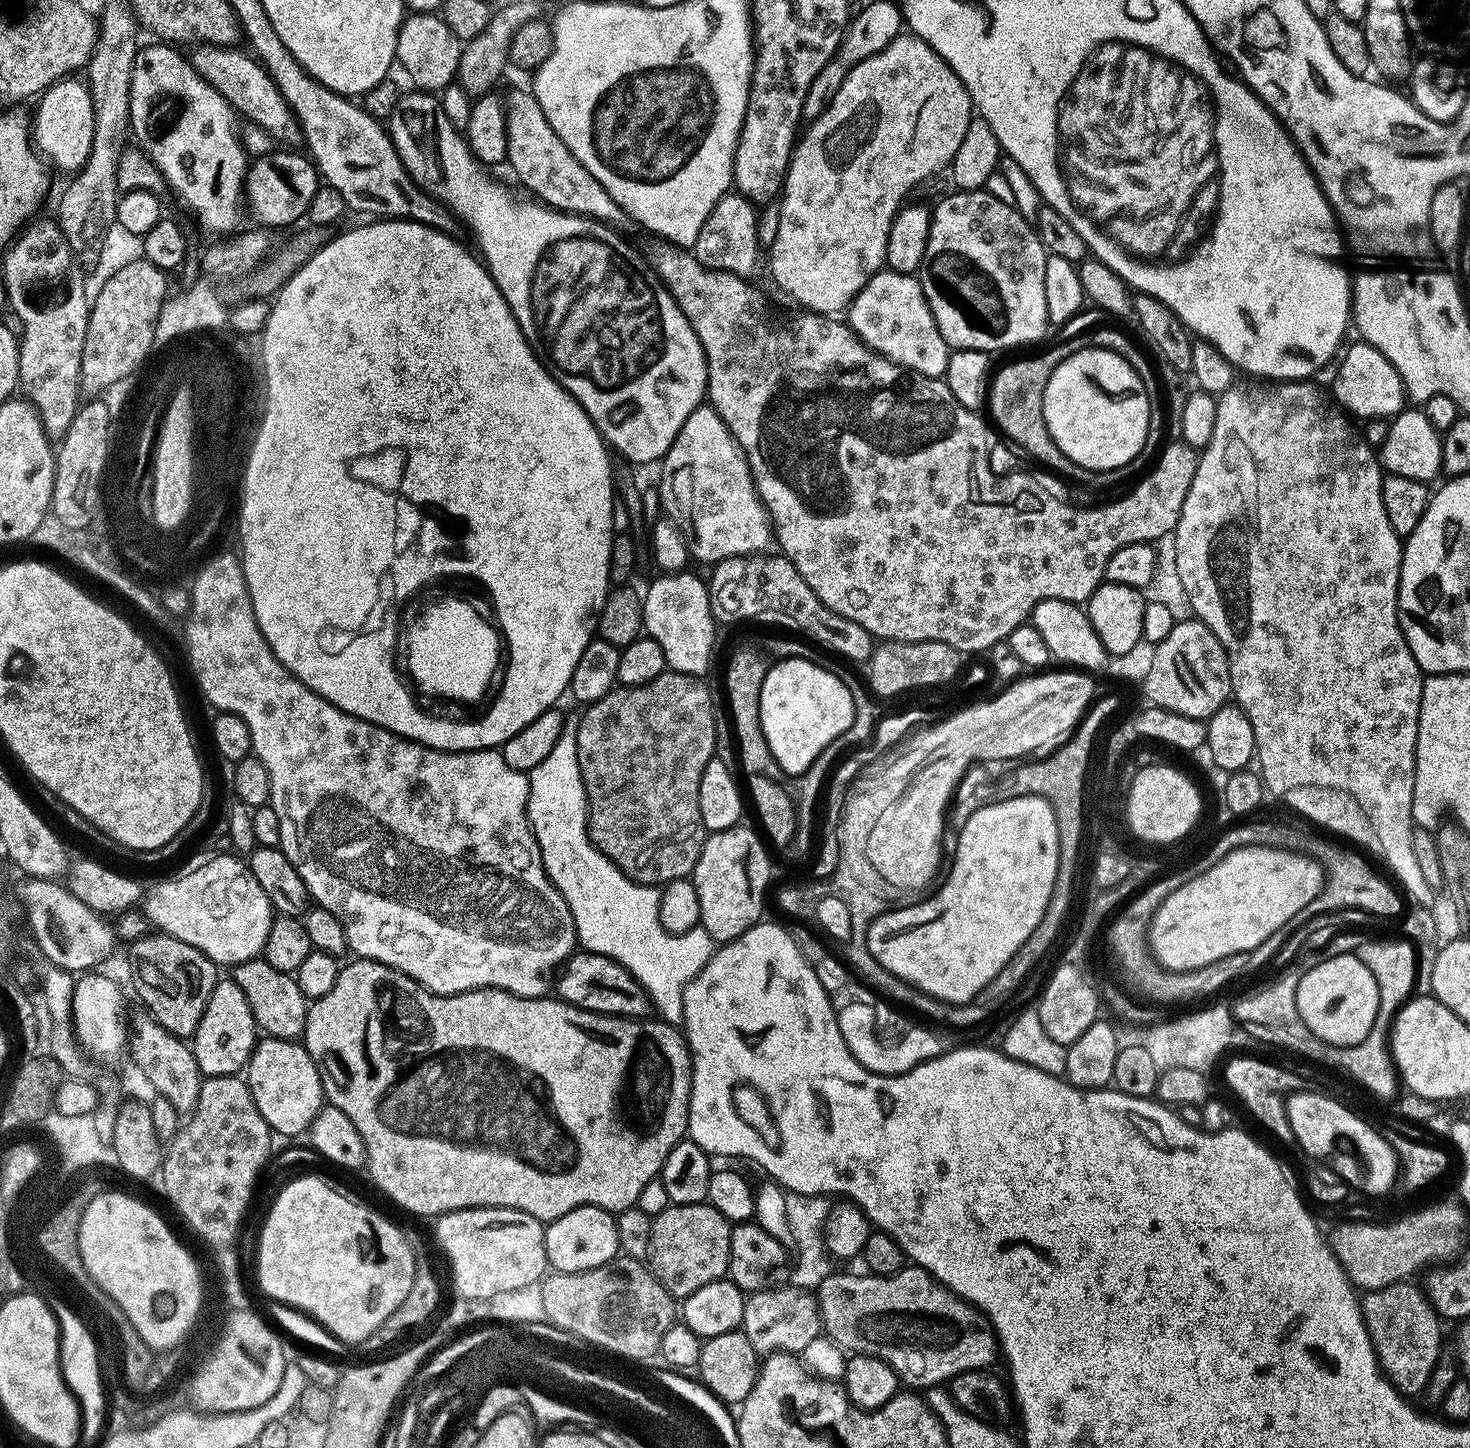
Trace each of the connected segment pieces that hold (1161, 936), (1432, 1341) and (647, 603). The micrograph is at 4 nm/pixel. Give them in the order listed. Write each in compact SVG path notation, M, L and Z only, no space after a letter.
M1259 844L1258 846L1250 846L1249 848L1235 848L1230 854L1226 854L1226 858L1222 858L1222 862L1209 864L1205 872L1193 875L1193 877L1193 880L1185 879L1165 900L1162 900L1160 905L1156 907L1156 911L1153 912L1151 920L1148 921L1146 947L1153 961L1159 967L1169 972L1192 972L1196 968L1209 968L1211 964L1218 962L1222 958L1226 958L1230 954L1249 952L1250 950L1254 950L1254 946L1262 946L1262 942L1271 940L1272 935L1283 924L1292 924L1294 914L1298 914L1307 904L1314 902L1317 894L1324 890L1326 873L1320 861L1311 856L1306 856L1299 852L1292 852L1289 848L1267 848Z
M1412 1282L1391 1284L1389 1288L1364 1292L1362 1311L1372 1346L1376 1349L1376 1359L1385 1375L1403 1395L1409 1398L1416 1398L1419 1392L1421 1395L1428 1387L1430 1374L1434 1374L1442 1345L1442 1317L1428 1301L1428 1293L1423 1287L1416 1285L1415 1288Z
M683 570L680 572L669 572L667 574L657 575L657 580L653 579L649 583L646 591L643 593L642 599L644 602L644 632L651 640L658 642L658 646L662 646L662 654L666 654L666 662L668 668L674 672L681 672L687 676L698 676L701 678L707 677L708 667L712 664L712 647L716 644L716 628L718 629L718 621L712 617L710 610L710 598L708 597L708 585L703 579L699 580L691 570Z

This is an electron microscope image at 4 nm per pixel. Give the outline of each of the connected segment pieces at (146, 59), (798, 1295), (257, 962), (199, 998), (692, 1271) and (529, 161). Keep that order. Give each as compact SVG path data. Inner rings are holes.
M152 42L156 44L148 44L139 49L134 58L134 70L132 71L132 81L130 82L130 125L131 135L136 136L135 147L147 156L148 161L160 172L160 177L164 180L165 185L192 211L192 216L205 228L208 232L213 232L216 236L224 236L220 238L228 238L233 234L241 231L240 223L244 220L244 212L246 216L246 177L250 167L249 153L244 151L241 133L236 132L236 119L238 113L235 108L230 106L230 102L226 102L226 98L222 98L222 94L218 94L218 90L214 90L208 85L200 75L192 68L191 59L187 55L184 56L179 47L173 46L168 42Z
M781 1286L765 1292L753 1292L744 1301L744 1323L742 1330L746 1338L750 1338L750 1346L754 1346L757 1354L787 1352L800 1354L808 1346L809 1337L800 1336L804 1327L815 1317L813 1308L814 1296L811 1291ZM793 1314L795 1316L793 1316Z
M257 958L235 965L231 969L230 979L246 994L256 1027L265 1037L295 1041L303 1037L310 1000L298 986L293 973L274 970L270 962Z
M161 932L148 933L147 936L129 945L128 950L132 952L135 964L132 970L132 980L147 1013L160 1023L164 1029L170 1031L172 1035L176 1035L176 1037L183 1040L191 1039L208 1005L210 994L216 988L216 983L220 979L219 967L198 948Z
M710 1203L672 1204L652 1217L647 1265L658 1282L677 1301L683 1302L694 1290L728 1274L732 1224Z
M531 90L507 97L506 119L508 122L507 163L512 163L516 176L529 188L537 201L543 202L557 212L571 212L573 216L590 216L609 226L629 223L630 217L614 202L614 198L593 178L590 170L578 162L578 158L558 138L554 126L546 118L542 106L538 106L536 93Z

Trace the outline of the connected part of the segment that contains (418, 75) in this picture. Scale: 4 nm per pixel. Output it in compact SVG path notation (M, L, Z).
M408 14L398 32L396 59L412 79L413 89L429 94L440 94L456 80L460 65L462 41L455 36L447 23L436 14Z

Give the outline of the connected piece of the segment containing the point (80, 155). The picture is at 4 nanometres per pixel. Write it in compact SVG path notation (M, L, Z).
M80 78L57 80L50 88L45 88L39 97L36 117L30 123L30 136L37 153L49 165L64 172L76 174L83 169L94 142L95 112L88 85Z

